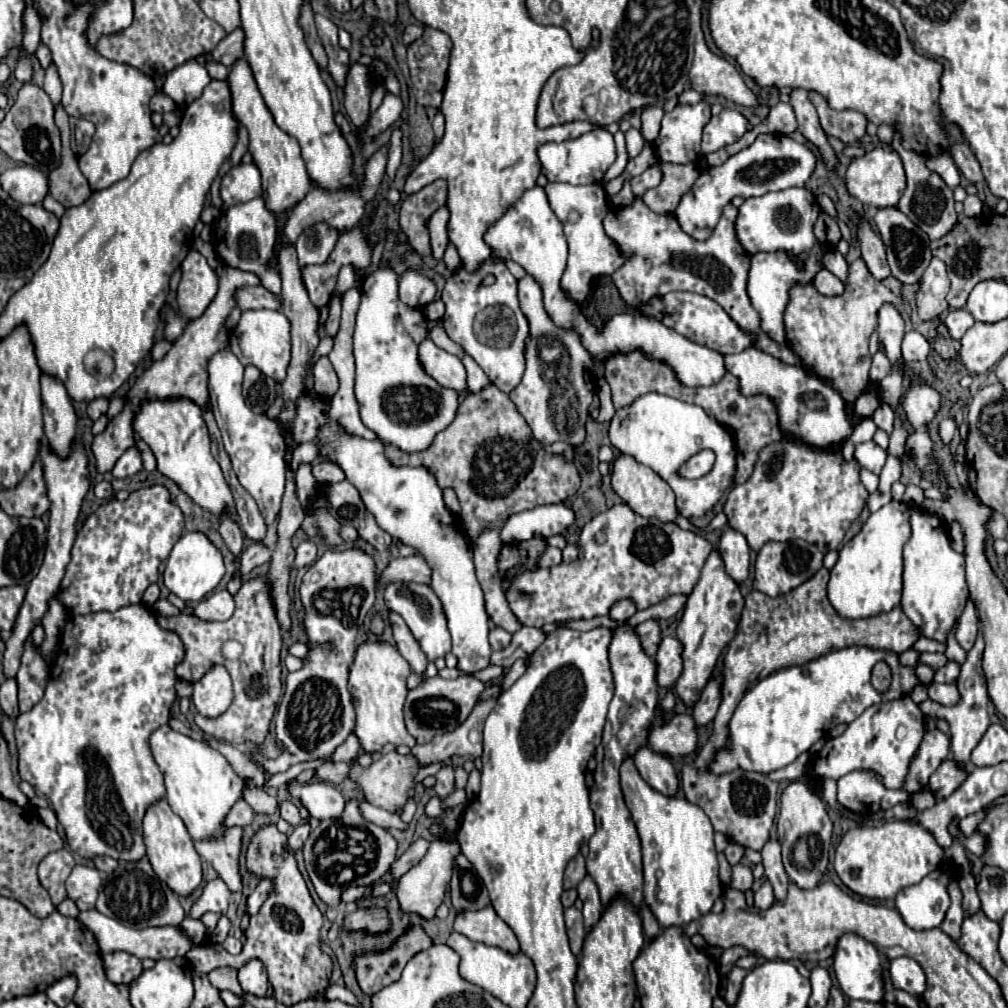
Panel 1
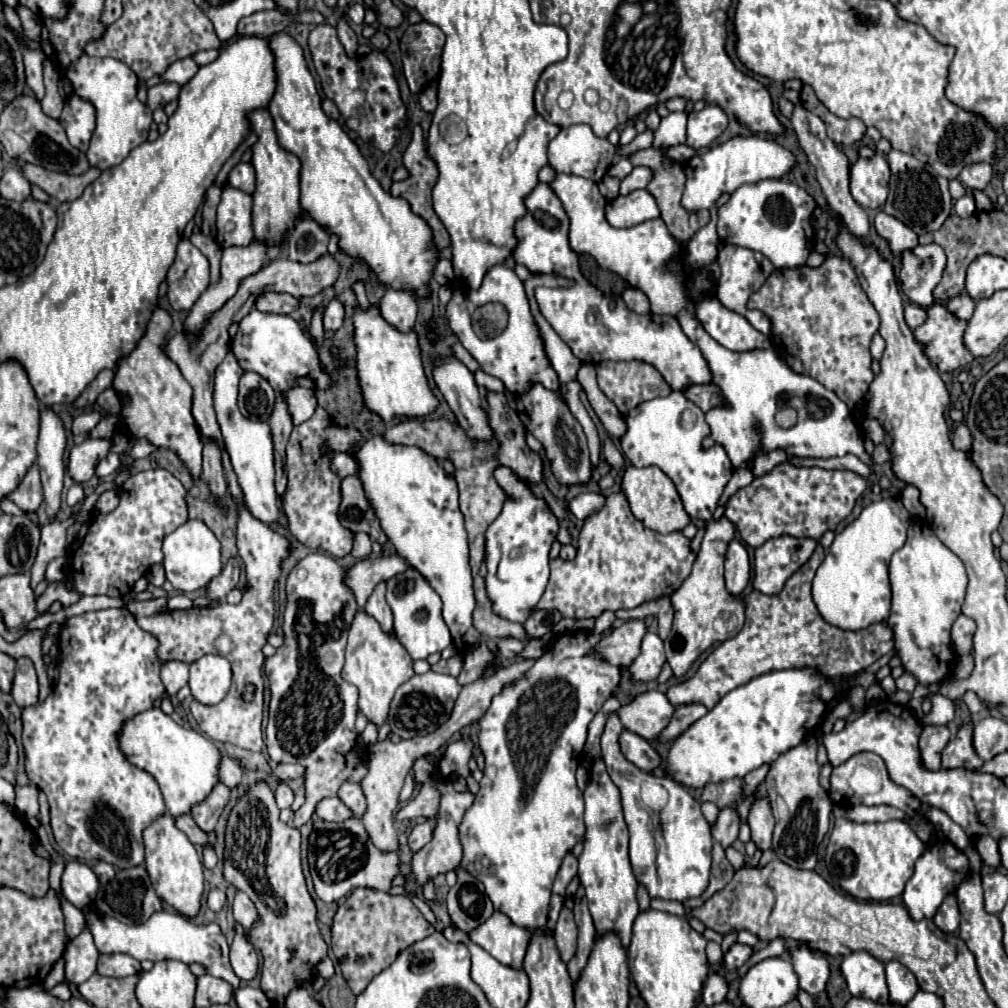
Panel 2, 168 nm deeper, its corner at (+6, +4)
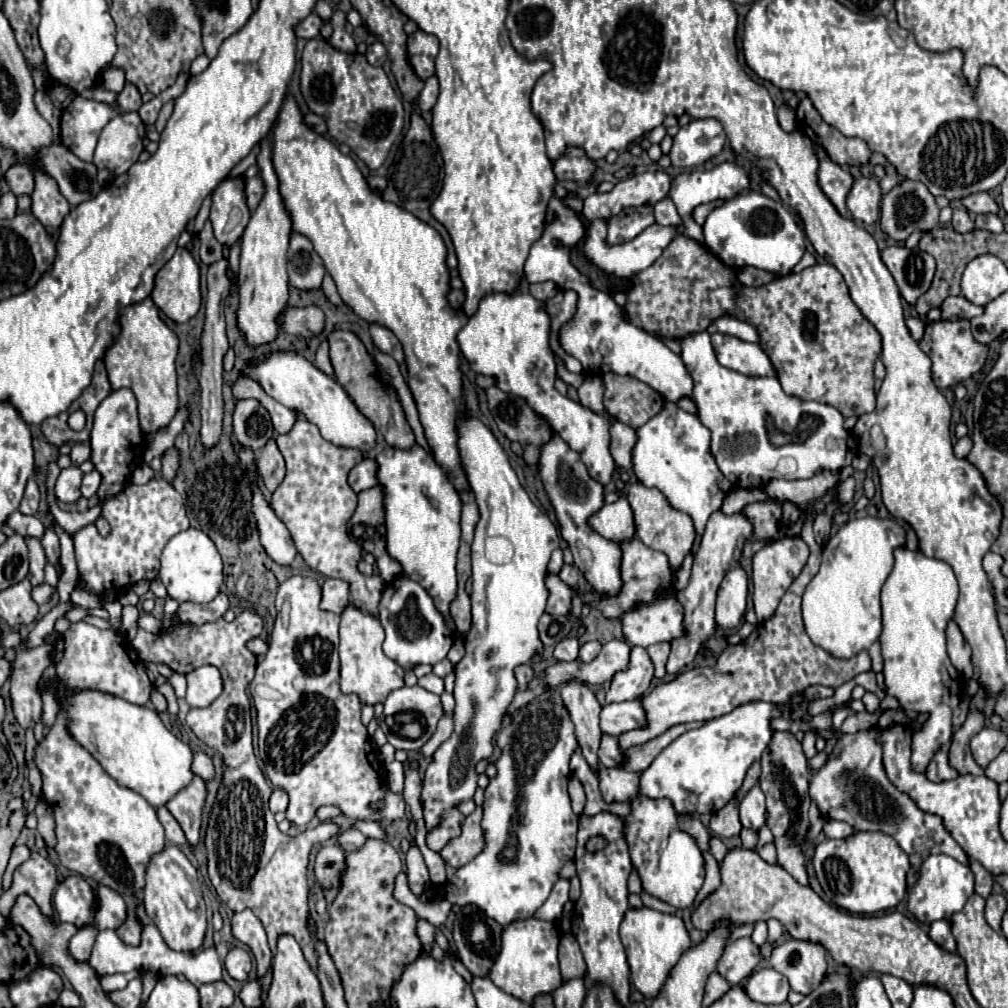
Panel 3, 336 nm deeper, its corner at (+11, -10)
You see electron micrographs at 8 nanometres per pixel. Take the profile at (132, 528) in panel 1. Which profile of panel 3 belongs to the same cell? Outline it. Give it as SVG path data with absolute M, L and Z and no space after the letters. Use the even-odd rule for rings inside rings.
M153 478L145 486L129 484L103 506L101 514L111 526L107 536L101 536L93 524L81 528L73 536L83 588L101 598L121 596L141 580L155 580L159 574L161 550L169 538L189 528L181 494L163 478Z

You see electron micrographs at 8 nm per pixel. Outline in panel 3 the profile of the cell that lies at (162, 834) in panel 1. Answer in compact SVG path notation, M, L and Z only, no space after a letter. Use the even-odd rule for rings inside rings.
M165 844L161 852L151 856L145 870L143 906L147 910L147 916L159 928L163 940L167 940L169 948L195 950L201 946L205 938L207 918L201 886L197 880L197 870L175 844Z

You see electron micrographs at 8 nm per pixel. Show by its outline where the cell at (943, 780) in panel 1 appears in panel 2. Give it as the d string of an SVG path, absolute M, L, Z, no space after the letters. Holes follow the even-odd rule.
M964 724L956 738L948 742L942 750L942 768L968 768L980 770L984 760L976 754L972 746L972 724Z

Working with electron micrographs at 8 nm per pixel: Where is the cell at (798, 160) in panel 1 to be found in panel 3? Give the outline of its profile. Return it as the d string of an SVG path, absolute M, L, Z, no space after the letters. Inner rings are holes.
M723 162L711 170L691 170L691 172L683 172L679 176L673 178L673 184L671 184L671 200L675 202L677 206L677 212L679 216L683 218L683 224L685 224L685 234L693 240L697 240L701 246L703 246L703 230L699 224L695 224L693 220L693 210L699 206L699 204L707 204L707 202L715 202L715 200L733 200L735 196L739 196L741 192L749 190L749 172L735 164L735 162Z

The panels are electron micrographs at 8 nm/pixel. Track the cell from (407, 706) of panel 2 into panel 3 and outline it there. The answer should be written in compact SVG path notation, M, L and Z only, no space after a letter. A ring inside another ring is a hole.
M403 686L395 692L391 692L385 700L385 710L379 722L379 728L385 732L387 742L397 748L397 750L405 750L405 752L415 752L419 750L435 732L437 722L443 716L443 706L441 706L441 696L421 688L421 686Z

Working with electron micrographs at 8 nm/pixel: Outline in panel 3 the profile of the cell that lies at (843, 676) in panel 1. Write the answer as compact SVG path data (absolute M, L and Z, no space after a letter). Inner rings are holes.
M753 700L753 702L733 708L729 714L723 714L719 718L705 722L697 730L685 732L675 742L671 742L653 760L653 764L641 774L641 794L645 794L647 798L663 798L663 796L671 798L679 814L707 814L707 812L711 814L711 812L721 810L733 798L733 794L741 788L743 778L747 770L751 768L751 764L755 760L761 760L761 754L771 744L771 736L775 732L771 728L771 720L779 716L781 716L781 710L773 702Z

